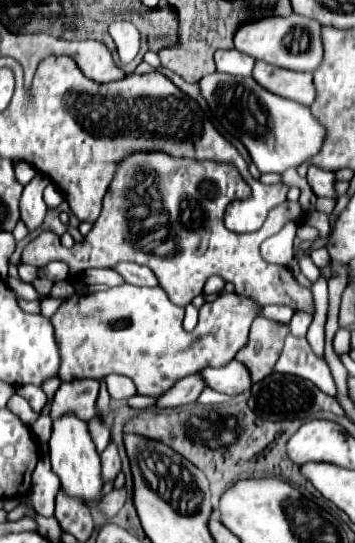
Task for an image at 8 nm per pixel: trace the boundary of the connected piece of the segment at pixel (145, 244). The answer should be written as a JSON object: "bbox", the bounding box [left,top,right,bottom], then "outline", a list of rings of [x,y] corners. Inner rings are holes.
{"bbox":[22,155,316,315],"outline":[[[130,155],[128,159],[124,159],[124,165],[118,167],[116,177],[108,189],[108,195],[104,197],[102,203],[102,213],[96,219],[92,231],[84,237],[82,243],[76,243],[72,249],[62,247],[58,235],[50,233],[50,231],[42,231],[22,253],[22,263],[34,265],[34,267],[42,267],[48,261],[64,261],[70,265],[70,275],[78,275],[90,267],[114,267],[120,261],[134,261],[138,265],[146,265],[154,271],[158,285],[170,293],[170,301],[174,305],[186,307],[192,303],[194,297],[198,297],[202,293],[204,283],[208,281],[208,277],[218,275],[228,283],[234,283],[236,293],[242,297],[252,299],[258,307],[270,305],[270,303],[278,303],[278,305],[288,305],[294,311],[302,311],[308,315],[316,313],[316,305],[314,305],[314,297],[312,291],[302,287],[294,275],[290,273],[290,269],[286,265],[274,265],[274,263],[266,263],[260,255],[260,245],[264,239],[276,235],[284,223],[288,219],[298,221],[300,219],[300,209],[292,203],[284,203],[280,207],[276,207],[266,223],[262,225],[262,229],[258,229],[256,233],[248,233],[248,235],[238,235],[232,233],[224,227],[224,209],[230,201],[234,199],[244,199],[250,195],[250,187],[248,183],[240,177],[240,173],[236,171],[234,165],[218,165],[212,161],[194,161],[194,159],[172,159],[170,155]]]}

